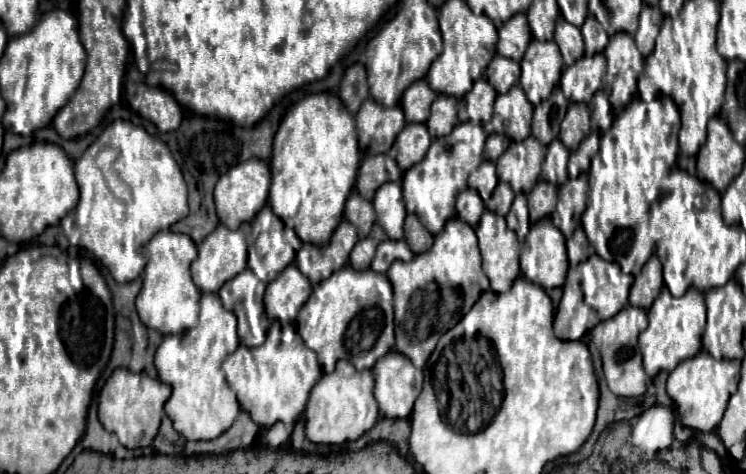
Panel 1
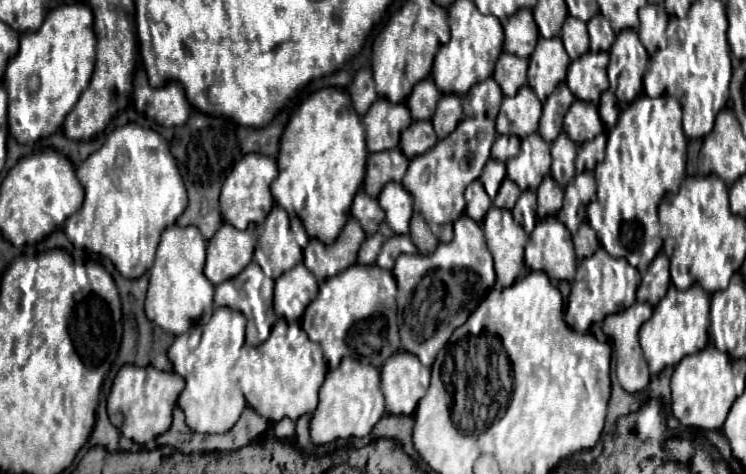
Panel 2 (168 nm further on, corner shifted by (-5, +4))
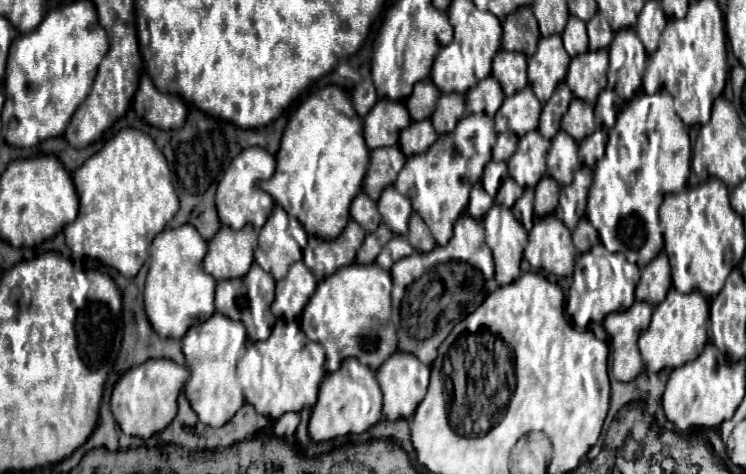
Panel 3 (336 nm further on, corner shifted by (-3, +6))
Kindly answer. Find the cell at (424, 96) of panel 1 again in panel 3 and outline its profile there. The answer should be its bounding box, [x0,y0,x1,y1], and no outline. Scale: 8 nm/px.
[406,82,440,120]

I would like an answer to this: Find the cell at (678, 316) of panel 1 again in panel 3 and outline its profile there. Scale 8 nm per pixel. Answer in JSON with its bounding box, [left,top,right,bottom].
[638,288,709,372]

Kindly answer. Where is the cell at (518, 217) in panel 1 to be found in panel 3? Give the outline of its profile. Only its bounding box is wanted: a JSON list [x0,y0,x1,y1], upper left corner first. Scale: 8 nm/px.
[512,188,534,231]

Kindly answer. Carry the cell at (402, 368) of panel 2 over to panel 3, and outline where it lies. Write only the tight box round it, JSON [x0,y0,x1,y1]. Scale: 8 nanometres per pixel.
[376,352,430,422]

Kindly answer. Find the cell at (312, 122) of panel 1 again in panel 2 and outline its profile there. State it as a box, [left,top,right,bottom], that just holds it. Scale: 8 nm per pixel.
[270,88,366,244]

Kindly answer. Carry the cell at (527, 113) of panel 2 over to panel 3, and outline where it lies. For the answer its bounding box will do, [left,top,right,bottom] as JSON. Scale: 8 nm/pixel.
[495,86,542,138]

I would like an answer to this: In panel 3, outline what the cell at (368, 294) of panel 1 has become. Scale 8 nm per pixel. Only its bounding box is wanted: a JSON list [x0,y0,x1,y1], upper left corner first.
[302,264,396,372]

